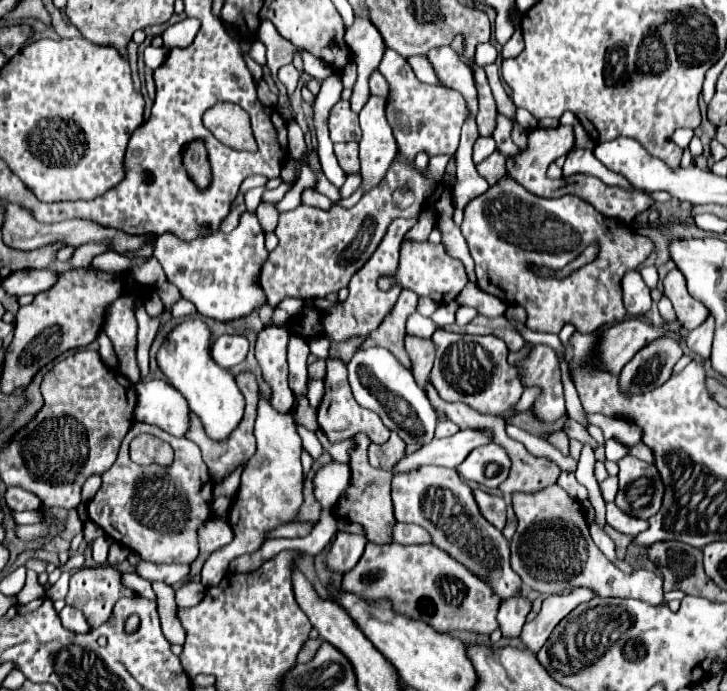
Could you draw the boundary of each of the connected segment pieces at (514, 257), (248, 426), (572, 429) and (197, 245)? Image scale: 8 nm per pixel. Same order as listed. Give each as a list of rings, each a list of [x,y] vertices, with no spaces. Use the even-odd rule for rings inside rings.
[[[505,176],[497,186],[467,204],[461,232],[475,260],[481,290],[499,296],[503,302],[515,300],[527,310],[527,326],[531,330],[553,334],[559,334],[567,322],[587,334],[625,320],[621,278],[653,252],[649,238],[623,222],[605,218],[579,196],[545,200],[529,194],[511,176]],[[591,240],[599,242],[599,256],[567,280],[539,280],[529,268],[529,264],[537,264],[559,270],[575,260]]]
[[[241,372],[239,376],[237,376],[237,384],[243,384],[243,396],[245,396],[245,416],[243,416],[243,420],[239,422],[239,426],[237,426],[237,430],[225,440],[225,442],[213,442],[207,434],[205,434],[205,430],[203,430],[203,426],[201,426],[201,420],[191,412],[191,416],[189,416],[189,434],[185,434],[189,440],[193,440],[199,448],[201,448],[201,452],[203,452],[203,460],[205,460],[205,464],[209,466],[209,472],[211,472],[211,476],[215,478],[215,480],[219,480],[219,478],[223,478],[223,476],[227,476],[227,474],[231,474],[245,458],[249,458],[249,456],[253,456],[255,454],[255,450],[257,450],[257,444],[255,444],[255,436],[253,436],[253,424],[255,424],[255,408],[257,408],[257,390],[259,390],[259,386],[257,386],[257,380],[255,380],[255,376],[251,374],[251,372]]]
[[[571,418],[566,420],[563,430],[570,439],[590,444],[593,449],[596,449],[598,446],[598,443],[589,435],[587,430]]]
[[[245,212],[239,226],[231,232],[213,232],[193,242],[179,240],[165,232],[155,240],[155,254],[165,270],[165,276],[175,284],[183,298],[195,304],[197,312],[215,320],[235,320],[259,308],[265,300],[263,290],[255,284],[267,256],[265,234],[255,214]]]

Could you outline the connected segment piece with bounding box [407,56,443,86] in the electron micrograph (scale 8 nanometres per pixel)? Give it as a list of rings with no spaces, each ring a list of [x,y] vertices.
[[[413,56],[413,58],[407,58],[409,66],[413,68],[415,76],[425,82],[425,84],[433,84],[433,86],[443,86],[443,82],[439,80],[439,76],[435,74],[431,62],[427,60],[427,56]]]

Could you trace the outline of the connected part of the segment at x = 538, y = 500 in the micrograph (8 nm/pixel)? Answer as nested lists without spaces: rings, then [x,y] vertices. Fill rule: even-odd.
[[[549,486],[539,492],[517,492],[511,496],[511,504],[515,516],[519,520],[517,532],[511,540],[511,568],[521,576],[527,588],[537,590],[541,594],[559,594],[577,586],[585,586],[595,590],[599,596],[617,596],[617,598],[635,598],[647,604],[661,604],[663,602],[663,578],[649,570],[637,570],[635,574],[621,572],[593,542],[589,534],[589,524],[585,512],[577,500],[573,500],[563,488]]]

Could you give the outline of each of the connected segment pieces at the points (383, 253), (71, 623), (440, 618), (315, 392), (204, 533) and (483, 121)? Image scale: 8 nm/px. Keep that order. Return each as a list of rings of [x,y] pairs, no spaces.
[[[419,218],[413,220],[393,220],[385,238],[381,240],[379,248],[373,252],[373,256],[369,258],[369,262],[351,278],[349,282],[349,298],[333,308],[329,308],[323,316],[323,326],[325,326],[325,336],[333,342],[345,342],[349,338],[357,338],[357,336],[367,336],[371,330],[375,330],[383,318],[389,314],[389,310],[395,306],[397,296],[401,294],[401,286],[393,284],[389,290],[381,290],[377,286],[377,280],[381,276],[393,276],[397,272],[399,266],[399,248],[403,242],[403,236],[407,230],[411,230],[415,224],[419,222]]]
[[[65,606],[65,608],[59,612],[59,616],[61,616],[63,626],[67,626],[67,628],[73,630],[73,632],[87,632],[87,630],[91,630],[89,624],[85,622],[85,614],[81,614],[81,610],[77,610],[77,608]]]
[[[367,544],[361,560],[353,570],[343,576],[343,590],[363,596],[367,600],[389,598],[397,612],[423,620],[439,632],[471,630],[479,634],[491,634],[497,630],[497,610],[501,598],[489,588],[489,584],[461,566],[455,558],[445,554],[433,544],[403,546],[403,544]]]
[[[313,380],[313,382],[309,384],[307,398],[309,398],[309,404],[311,404],[313,408],[319,406],[319,402],[321,402],[321,394],[323,394],[323,392],[325,392],[325,388],[323,388],[323,382],[321,382],[321,380]]]
[[[211,518],[211,522],[207,522],[207,526],[201,530],[199,538],[201,538],[199,540],[201,554],[191,564],[191,574],[199,574],[203,562],[207,560],[207,556],[211,552],[215,552],[217,548],[225,546],[225,542],[231,542],[233,540],[233,528],[227,526],[225,522],[221,522],[221,518]]]
[[[461,36],[453,40],[451,48],[455,48],[461,56],[463,62],[467,62],[471,68],[473,68],[473,74],[475,74],[475,84],[477,84],[477,90],[479,90],[479,112],[477,112],[477,126],[479,126],[479,134],[481,136],[491,136],[493,130],[495,130],[495,116],[497,116],[497,108],[495,108],[495,98],[491,94],[491,88],[489,88],[489,82],[487,82],[487,76],[485,76],[485,70],[483,68],[477,68],[473,64],[473,60],[467,60],[463,56],[463,40]]]

